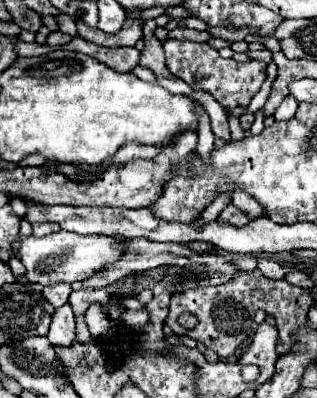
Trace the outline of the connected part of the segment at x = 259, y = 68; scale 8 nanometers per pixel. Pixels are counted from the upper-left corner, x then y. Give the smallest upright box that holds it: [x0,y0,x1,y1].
[163,39,267,109]

